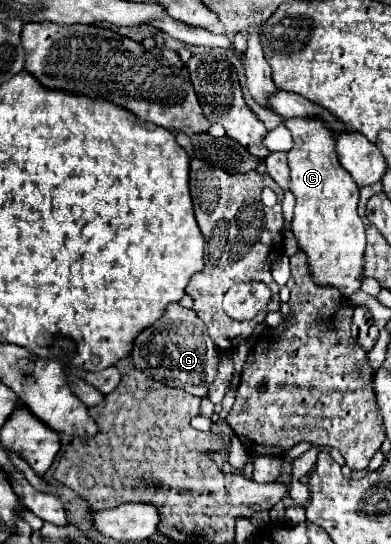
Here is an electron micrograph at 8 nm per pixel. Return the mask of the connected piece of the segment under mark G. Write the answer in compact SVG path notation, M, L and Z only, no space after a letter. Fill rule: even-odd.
M170 303L160 321L136 337L130 357L134 367L152 379L170 387L180 387L202 399L208 397L208 389L218 375L216 343L210 339L202 319L194 313L194 309L186 309L180 303Z

